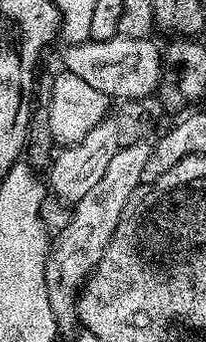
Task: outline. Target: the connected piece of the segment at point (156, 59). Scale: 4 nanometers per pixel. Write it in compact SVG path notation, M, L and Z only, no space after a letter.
M120 35L106 41L87 40L82 45L65 45L62 48L61 61L64 72L79 75L95 87L95 91L103 91L110 99L139 99L152 97L161 83L161 67L163 53L157 49L156 40L127 39Z

